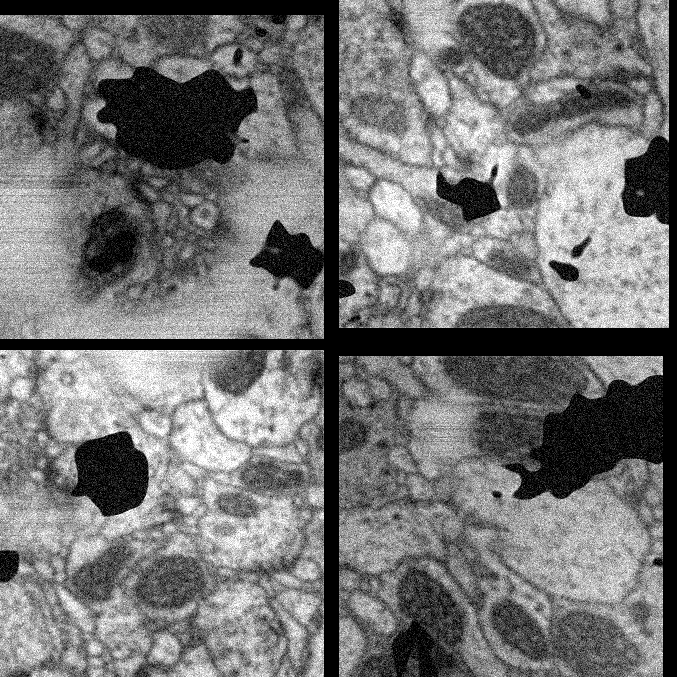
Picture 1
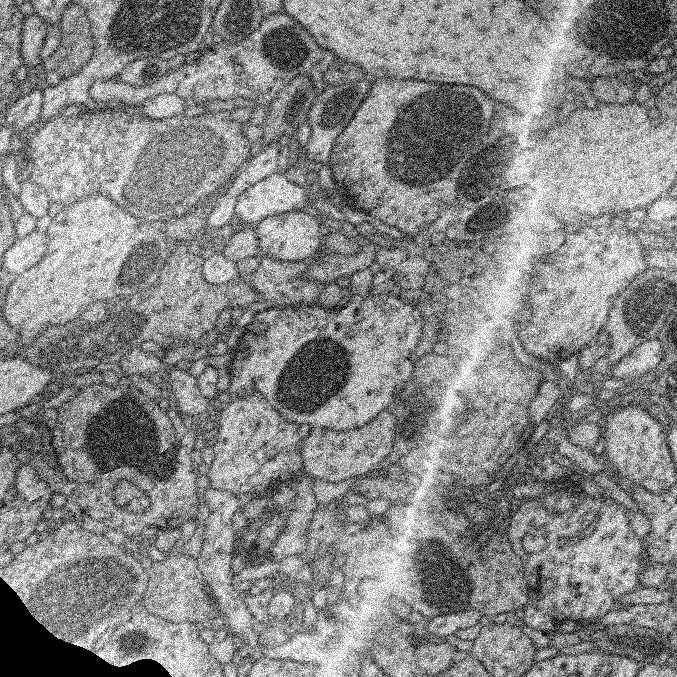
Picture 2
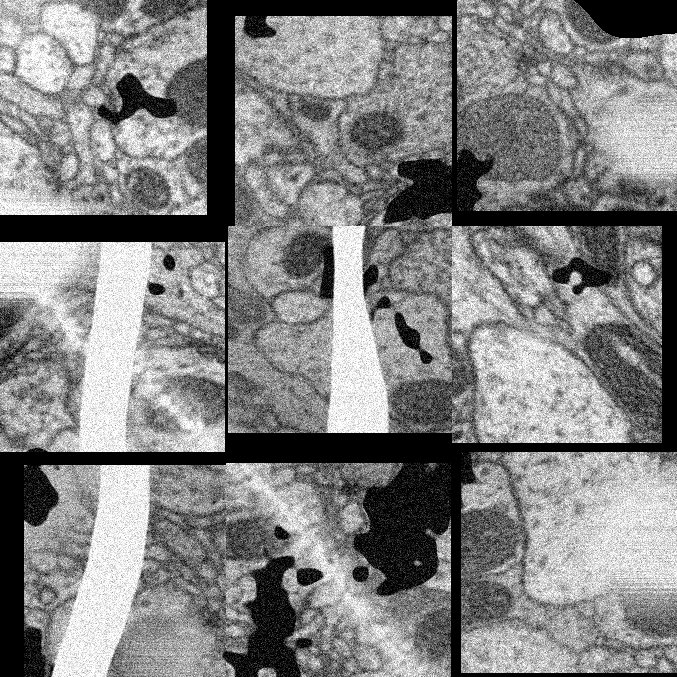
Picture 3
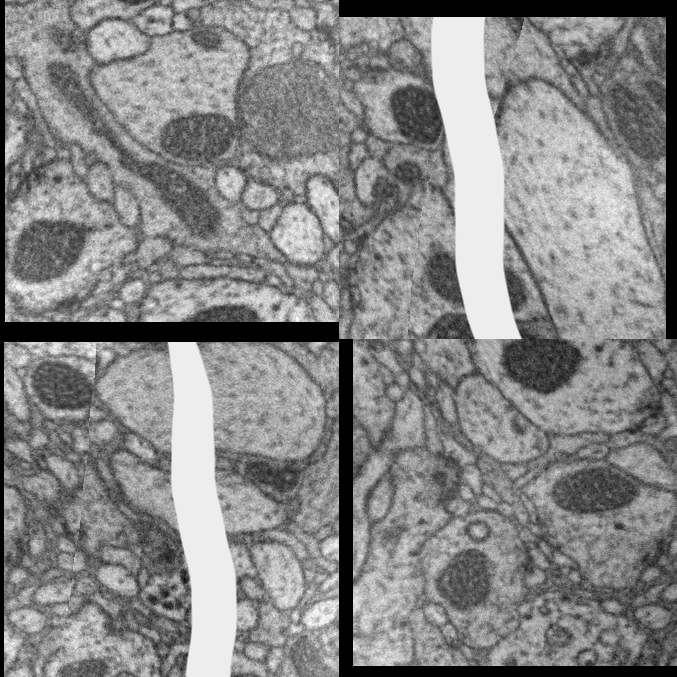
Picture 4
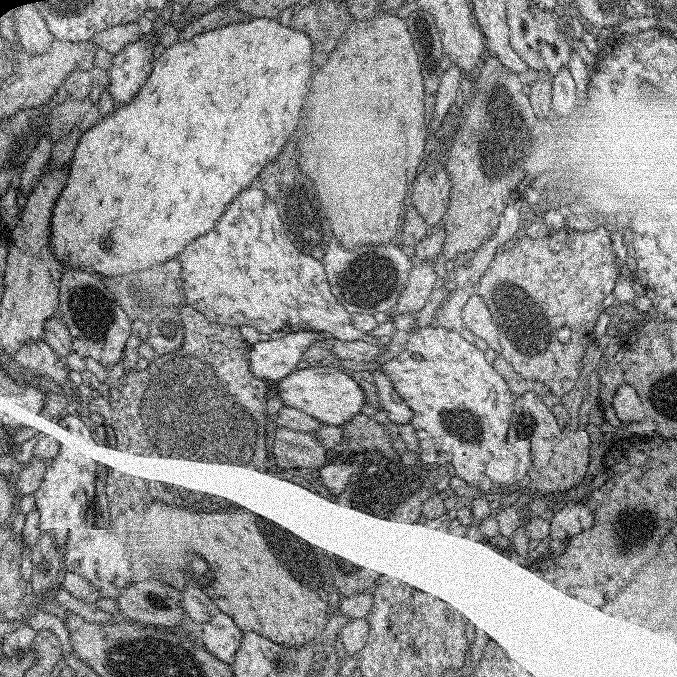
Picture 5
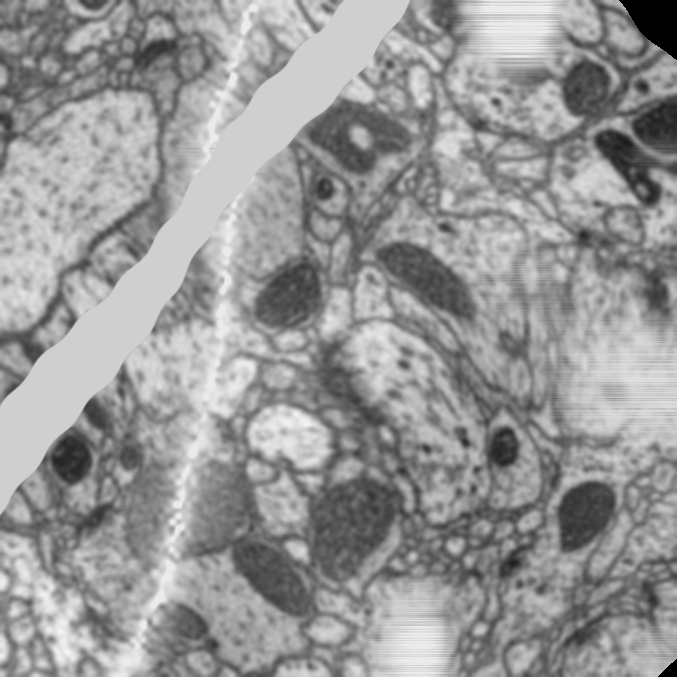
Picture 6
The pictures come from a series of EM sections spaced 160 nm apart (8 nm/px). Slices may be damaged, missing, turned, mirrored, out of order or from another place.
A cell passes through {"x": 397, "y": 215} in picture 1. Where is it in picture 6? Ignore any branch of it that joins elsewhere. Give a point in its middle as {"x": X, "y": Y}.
{"x": 231, "y": 382}

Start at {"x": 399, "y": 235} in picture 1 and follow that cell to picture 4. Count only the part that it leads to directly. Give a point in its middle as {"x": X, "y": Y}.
{"x": 301, "y": 235}

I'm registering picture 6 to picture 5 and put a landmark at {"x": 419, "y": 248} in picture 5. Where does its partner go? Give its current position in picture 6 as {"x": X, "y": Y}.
{"x": 330, "y": 242}

